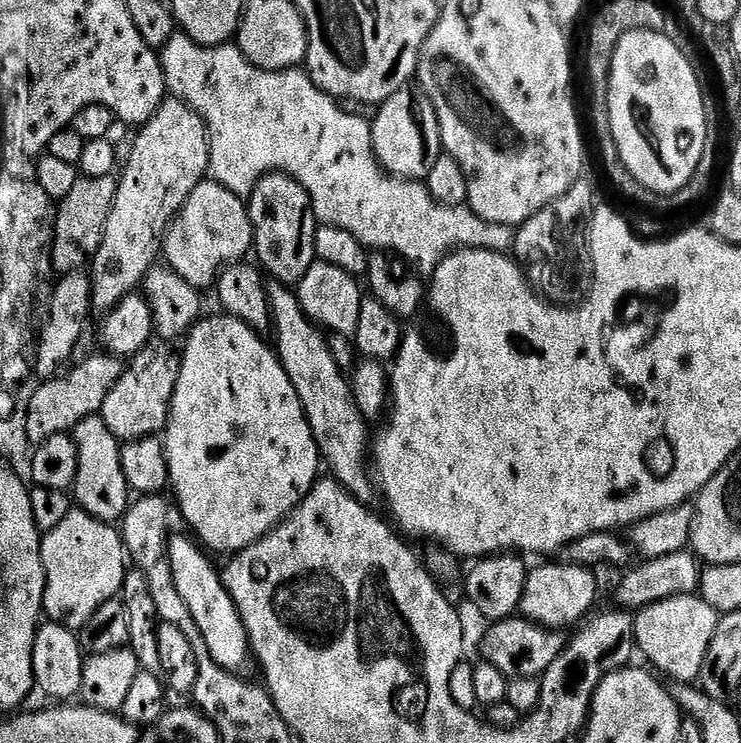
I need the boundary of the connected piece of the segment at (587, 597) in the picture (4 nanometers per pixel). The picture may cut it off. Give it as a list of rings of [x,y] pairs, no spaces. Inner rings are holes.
[[[553,562],[544,564],[541,568],[533,567],[529,571],[520,612],[535,624],[557,630],[568,630],[571,624],[579,625],[593,611],[591,608],[595,600],[598,600],[598,593],[592,569]]]

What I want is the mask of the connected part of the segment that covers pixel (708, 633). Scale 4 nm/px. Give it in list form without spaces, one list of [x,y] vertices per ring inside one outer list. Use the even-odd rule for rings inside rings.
[[[696,594],[666,598],[639,609],[634,619],[639,655],[644,655],[657,673],[665,672],[672,682],[699,681],[702,662],[706,658],[706,650],[710,650],[710,638],[714,638],[718,619],[717,612],[706,601]]]

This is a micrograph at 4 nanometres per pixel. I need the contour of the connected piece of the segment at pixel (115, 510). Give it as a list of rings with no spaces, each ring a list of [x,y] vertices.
[[[91,416],[82,421],[74,429],[74,439],[78,446],[78,474],[74,500],[79,511],[88,512],[96,520],[123,521],[124,513],[130,507],[130,489],[126,482],[126,474],[122,474],[121,441],[116,440],[114,434],[110,434],[106,422],[99,416]]]

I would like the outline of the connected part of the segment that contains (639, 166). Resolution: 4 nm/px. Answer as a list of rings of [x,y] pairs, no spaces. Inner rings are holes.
[[[631,32],[622,38],[622,42],[618,42],[618,50],[612,59],[612,73],[608,79],[608,117],[610,118],[610,126],[612,127],[612,137],[618,146],[618,154],[622,158],[622,162],[626,166],[626,170],[630,170],[630,174],[639,184],[649,188],[654,194],[680,194],[683,193],[686,185],[693,183],[692,175],[697,171],[701,171],[704,163],[704,147],[710,143],[708,136],[708,120],[710,113],[704,109],[704,91],[700,88],[700,77],[697,69],[692,69],[692,64],[687,60],[685,49],[681,48],[677,41],[663,36],[657,32]]]

